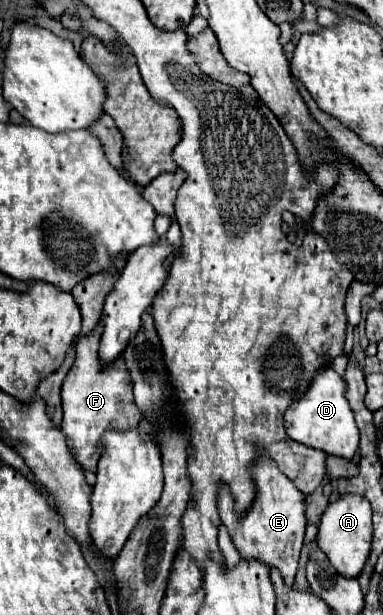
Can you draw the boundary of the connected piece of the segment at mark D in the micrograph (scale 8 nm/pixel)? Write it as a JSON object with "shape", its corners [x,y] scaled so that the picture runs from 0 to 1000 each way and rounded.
{"shape":[[[867,598],[836,602],[830,611],[815,615],[815,624],[799,641],[757,657],[747,670],[747,702],[773,719],[830,728],[867,741],[919,748],[935,732],[940,699],[924,686],[924,670],[903,647],[903,618]]]}

